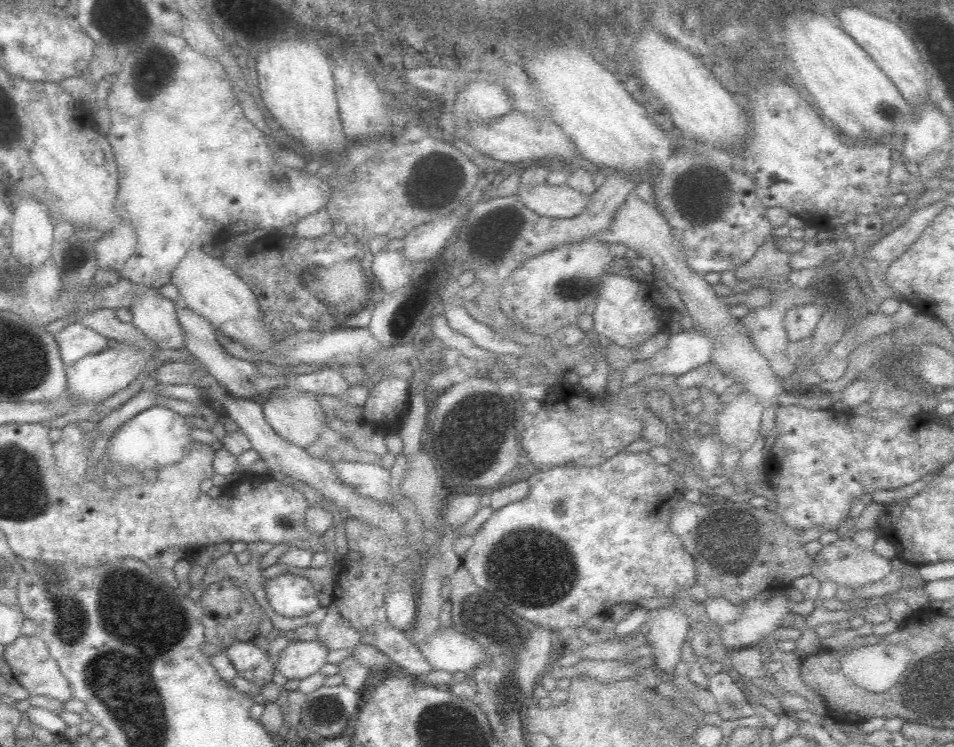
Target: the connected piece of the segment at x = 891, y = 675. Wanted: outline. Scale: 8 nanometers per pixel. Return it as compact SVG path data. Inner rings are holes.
M882 642L846 652L840 668L854 684L872 692L886 692L898 682L912 657L907 646Z

